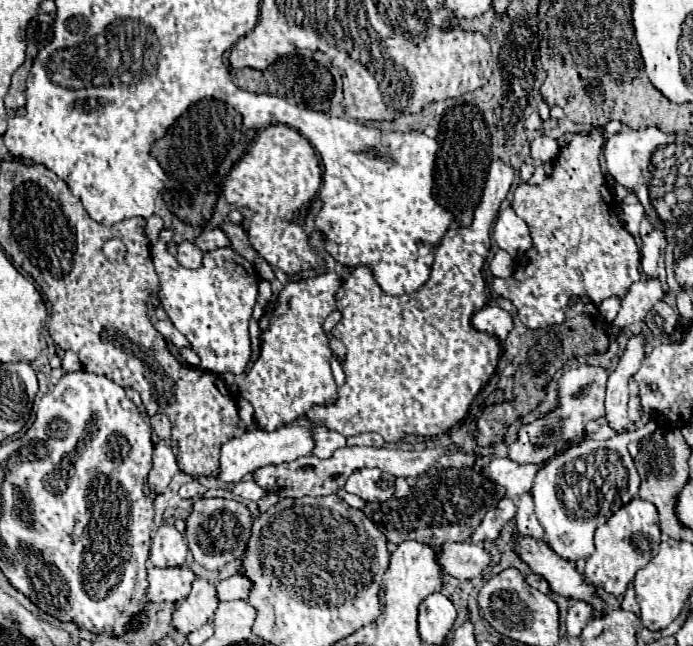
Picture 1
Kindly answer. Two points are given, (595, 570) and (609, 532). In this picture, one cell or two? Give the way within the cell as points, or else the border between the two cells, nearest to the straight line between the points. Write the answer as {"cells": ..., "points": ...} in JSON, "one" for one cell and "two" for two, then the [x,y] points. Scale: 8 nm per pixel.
{"cells":"one","points":[[601,553]]}

